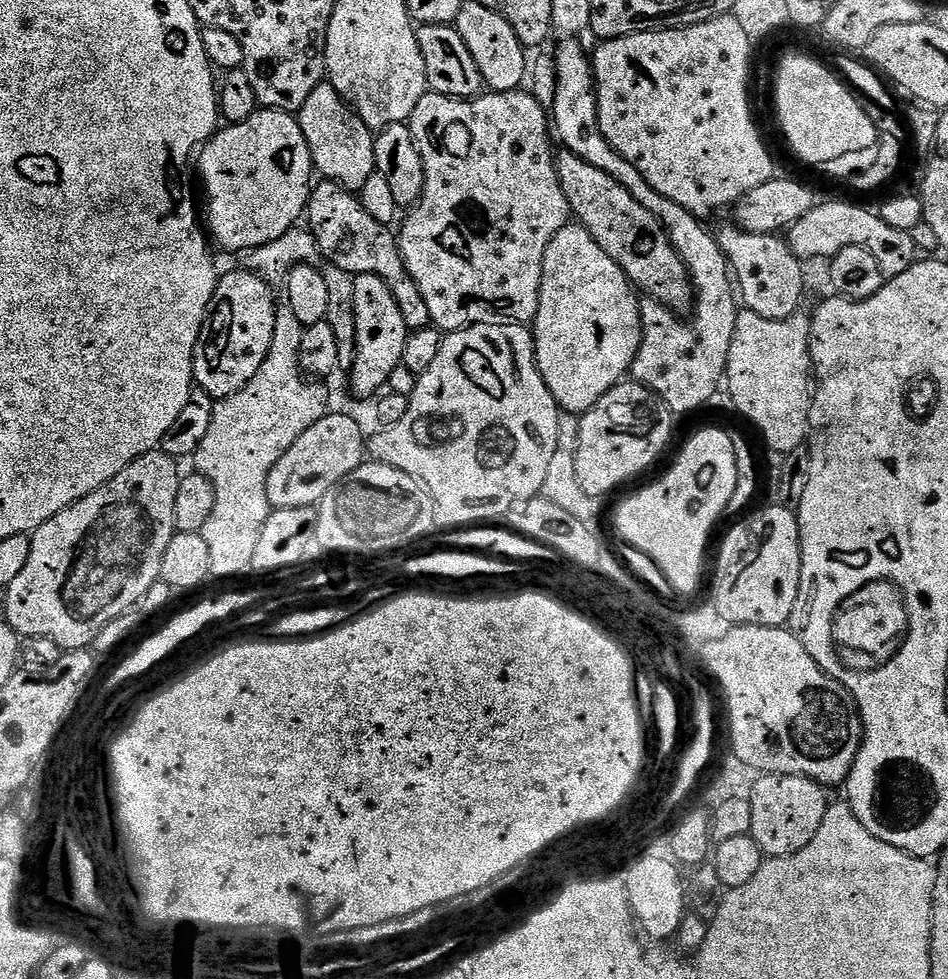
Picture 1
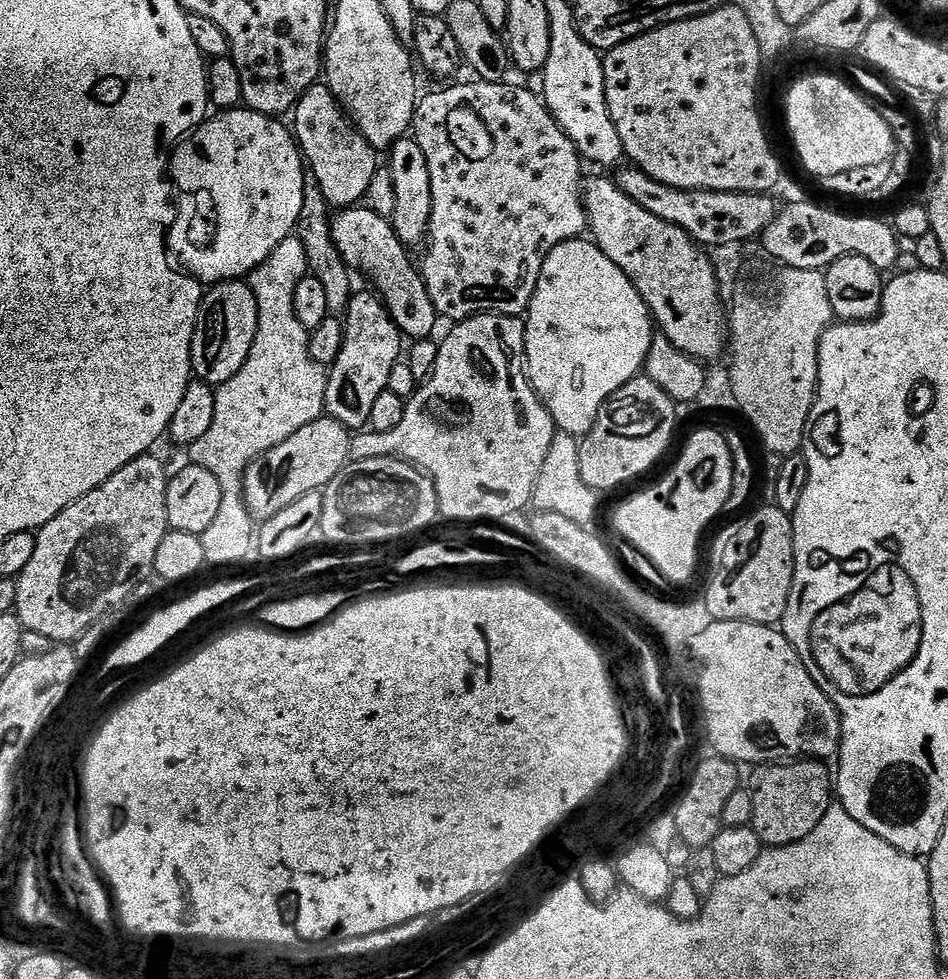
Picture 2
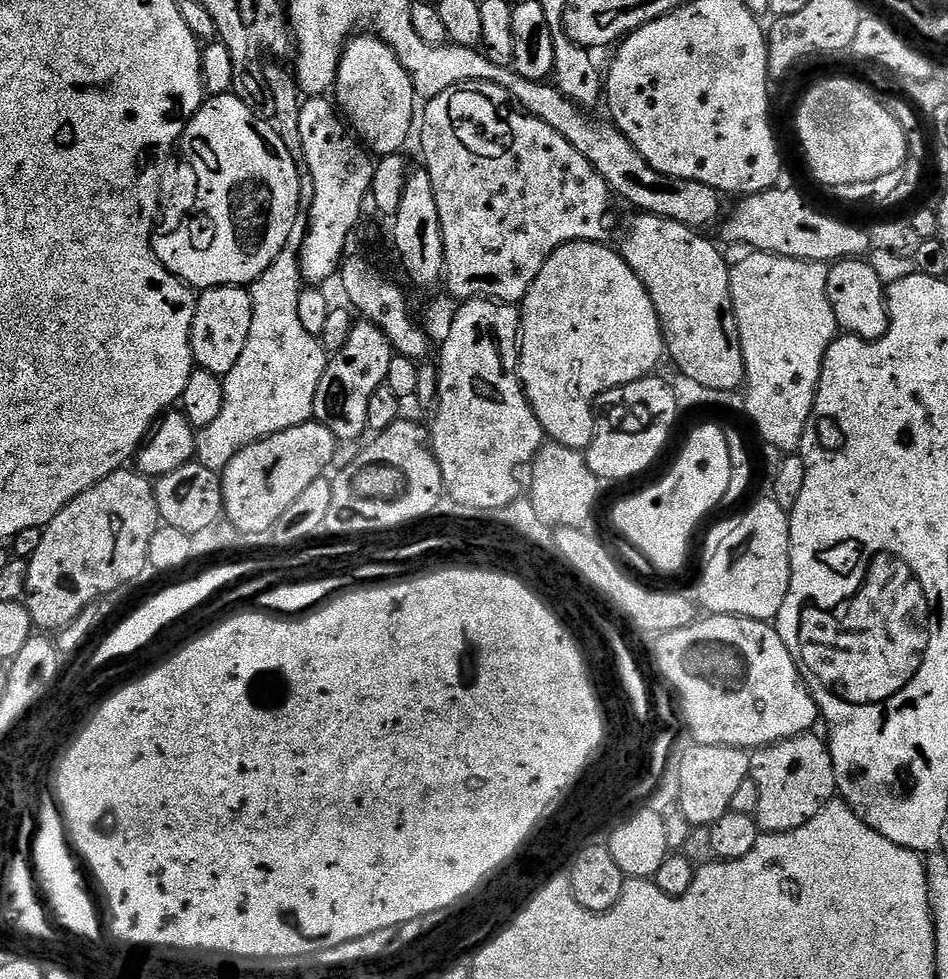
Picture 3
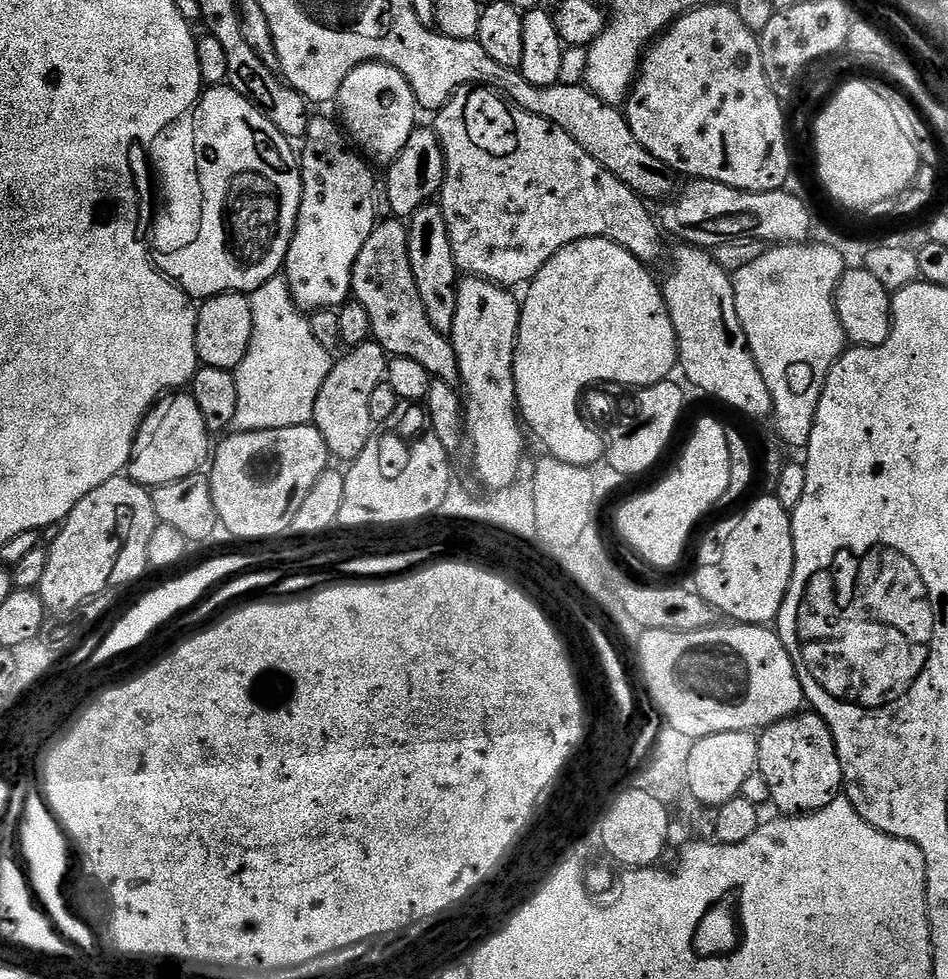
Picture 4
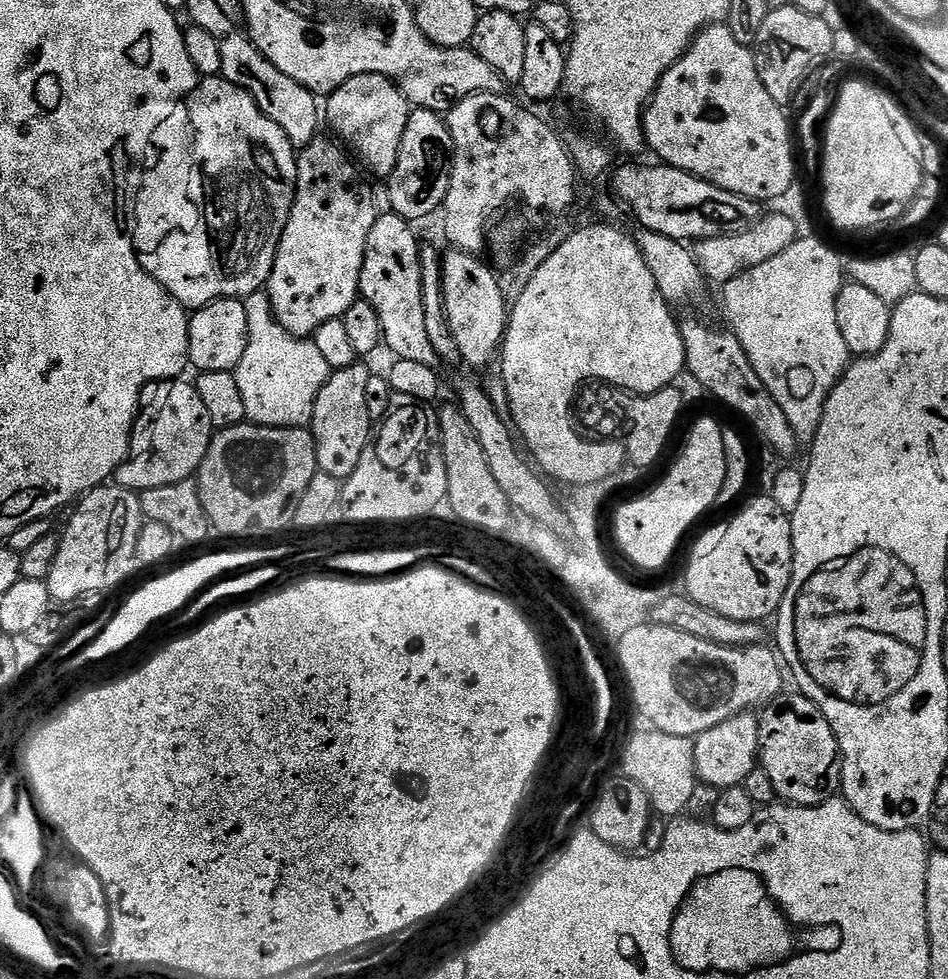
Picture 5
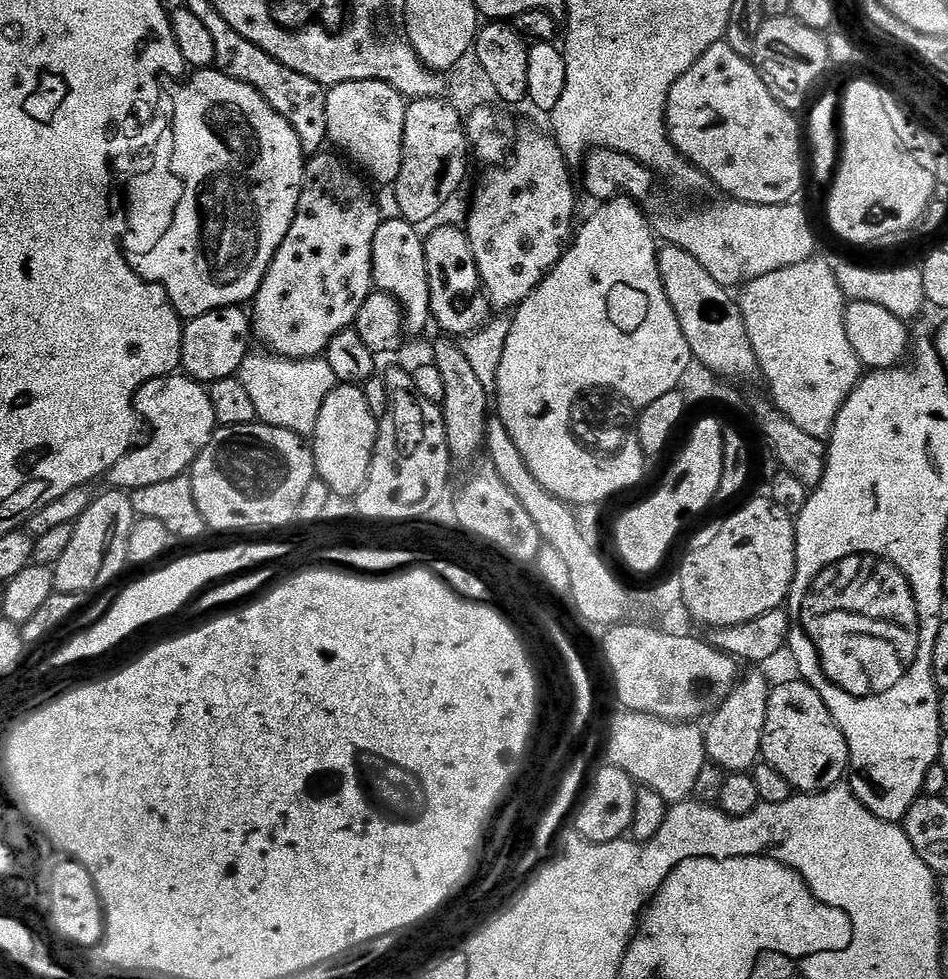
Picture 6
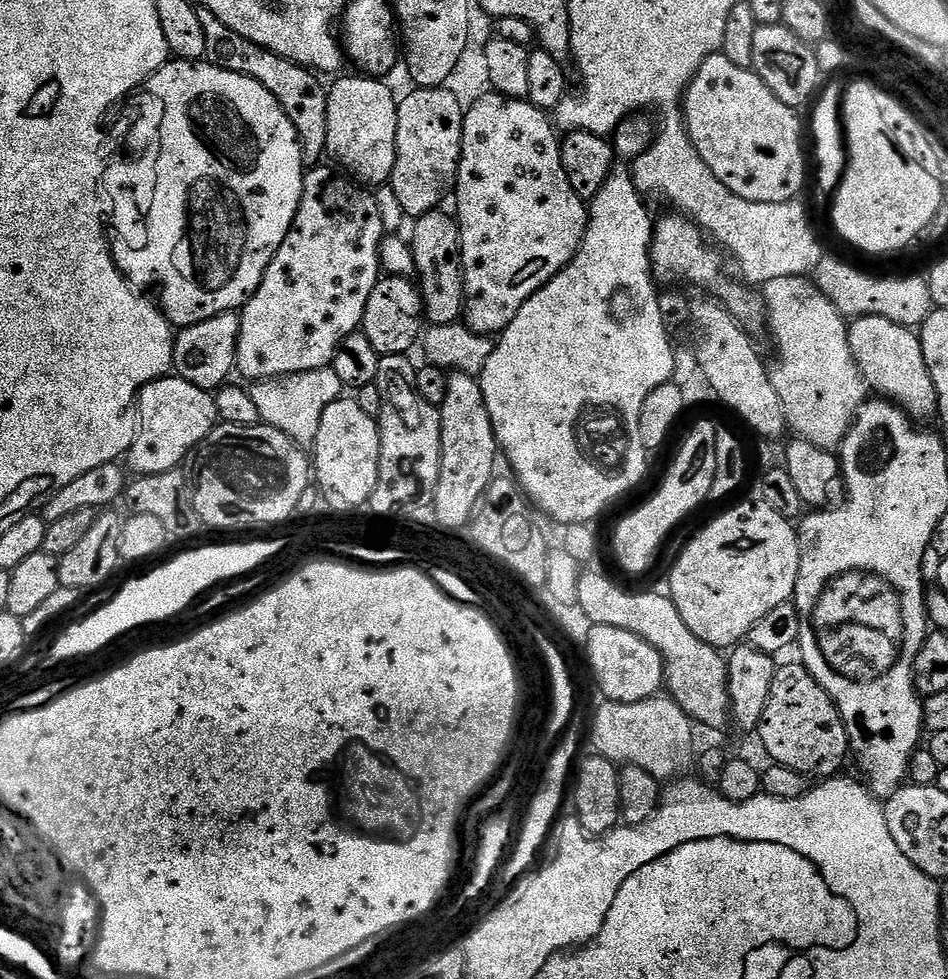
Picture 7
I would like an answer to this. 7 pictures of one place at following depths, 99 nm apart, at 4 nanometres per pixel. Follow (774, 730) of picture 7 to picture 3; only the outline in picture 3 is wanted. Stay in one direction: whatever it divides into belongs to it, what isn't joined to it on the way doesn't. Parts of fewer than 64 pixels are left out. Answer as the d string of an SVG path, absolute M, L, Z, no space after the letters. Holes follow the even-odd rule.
M816 734L791 736L788 740L779 740L778 743L768 748L758 748L751 753L752 771L750 778L758 786L758 810L755 817L760 825L761 833L789 832L798 826L806 826L818 810L822 810L837 795L836 775L834 774L834 762L832 751L823 739Z

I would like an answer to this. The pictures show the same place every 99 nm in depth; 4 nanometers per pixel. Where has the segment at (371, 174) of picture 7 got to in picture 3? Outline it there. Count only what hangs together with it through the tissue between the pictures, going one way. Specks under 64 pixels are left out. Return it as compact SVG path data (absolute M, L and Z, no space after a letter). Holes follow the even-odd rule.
M356 34L344 45L344 55L340 57L334 100L342 113L343 119L350 125L361 144L368 149L369 153L377 157L395 156L401 151L400 147L408 140L408 135L414 132L414 117L418 112L418 97L402 62L390 50L388 44L383 44L380 37L375 34L360 36Z

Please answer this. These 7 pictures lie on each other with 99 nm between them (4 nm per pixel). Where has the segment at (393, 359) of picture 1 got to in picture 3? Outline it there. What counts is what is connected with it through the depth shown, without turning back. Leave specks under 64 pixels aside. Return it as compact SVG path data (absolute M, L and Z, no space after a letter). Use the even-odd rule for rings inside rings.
M361 319L353 323L350 342L342 346L329 359L326 374L322 374L322 382L318 382L318 394L314 394L315 423L326 426L337 441L359 441L360 435L368 432L366 410L374 390L385 387L387 371L393 358L392 344L369 320Z

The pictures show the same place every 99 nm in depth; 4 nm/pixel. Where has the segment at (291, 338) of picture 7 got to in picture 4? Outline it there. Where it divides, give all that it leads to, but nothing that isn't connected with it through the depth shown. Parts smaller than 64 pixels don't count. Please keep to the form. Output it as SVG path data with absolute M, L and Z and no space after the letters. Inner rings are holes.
M313 115L304 130L304 149L298 152L300 181L304 189L296 219L296 229L284 259L282 275L288 282L288 290L296 307L311 314L321 310L336 310L352 296L352 271L358 254L376 228L378 217L373 209L374 186L377 177L372 176L373 165L353 145L335 119Z

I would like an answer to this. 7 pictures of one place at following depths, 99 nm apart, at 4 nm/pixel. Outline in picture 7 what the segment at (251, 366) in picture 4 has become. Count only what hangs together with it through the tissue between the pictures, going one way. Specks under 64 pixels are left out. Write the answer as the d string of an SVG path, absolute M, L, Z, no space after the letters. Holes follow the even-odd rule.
M329 366L277 376L274 380L261 380L251 385L250 391L263 423L269 424L274 430L282 430L282 434L286 434L295 444L312 446L318 438L318 426L322 423L322 414L326 414L326 406L341 399L345 387L338 374Z

